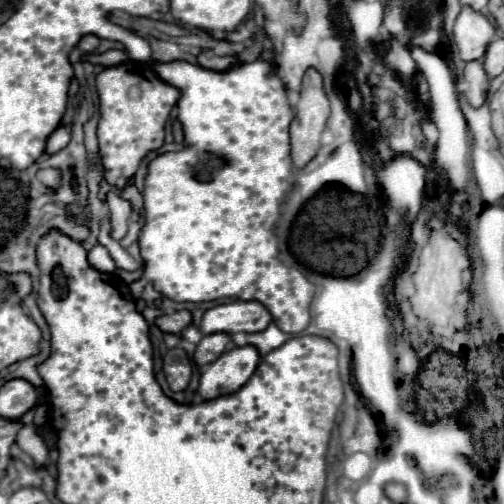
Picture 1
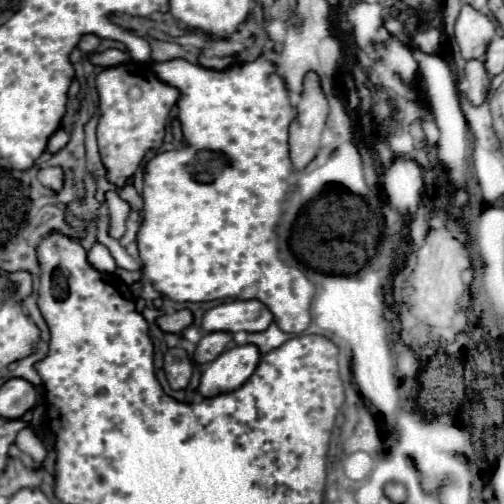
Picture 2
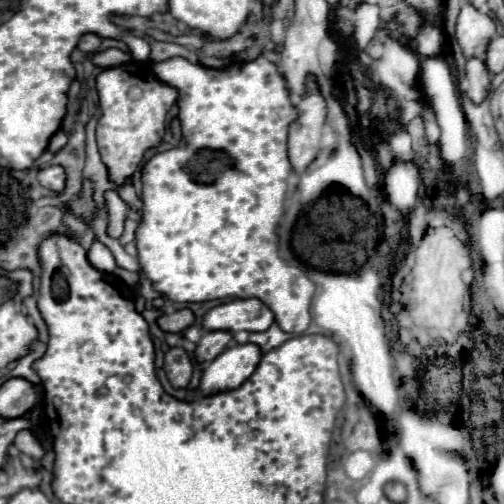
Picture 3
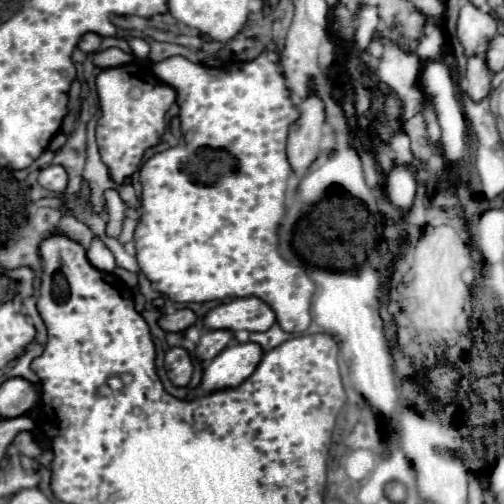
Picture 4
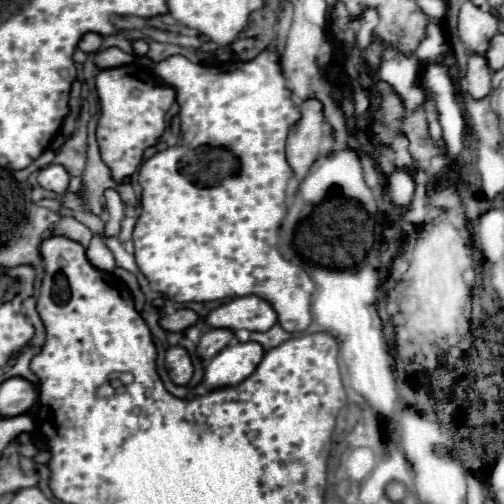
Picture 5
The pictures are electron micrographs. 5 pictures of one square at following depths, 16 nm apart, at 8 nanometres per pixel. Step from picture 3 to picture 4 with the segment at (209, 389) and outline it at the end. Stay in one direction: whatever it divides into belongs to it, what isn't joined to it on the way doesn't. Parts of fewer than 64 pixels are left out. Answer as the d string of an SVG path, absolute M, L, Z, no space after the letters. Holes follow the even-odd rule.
M254 342L232 344L224 348L206 368L202 376L202 390L206 394L240 386L258 366L262 348Z

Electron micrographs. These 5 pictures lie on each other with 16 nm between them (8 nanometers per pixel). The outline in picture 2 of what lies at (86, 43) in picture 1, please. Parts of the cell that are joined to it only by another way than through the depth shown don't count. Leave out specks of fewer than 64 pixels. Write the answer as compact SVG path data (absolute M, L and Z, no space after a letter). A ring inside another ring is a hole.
M86 34L86 36L82 36L82 40L78 42L78 48L80 48L84 54L92 54L92 52L96 52L98 44L100 44L100 38L98 38L98 36Z

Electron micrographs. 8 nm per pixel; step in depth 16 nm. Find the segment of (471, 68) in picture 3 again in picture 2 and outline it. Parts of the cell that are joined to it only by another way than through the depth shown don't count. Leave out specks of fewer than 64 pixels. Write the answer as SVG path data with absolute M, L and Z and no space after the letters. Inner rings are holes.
M470 60L466 62L466 70L464 70L466 82L468 82L468 90L466 90L466 98L470 100L472 106L480 106L490 90L490 76L484 70L482 60Z

